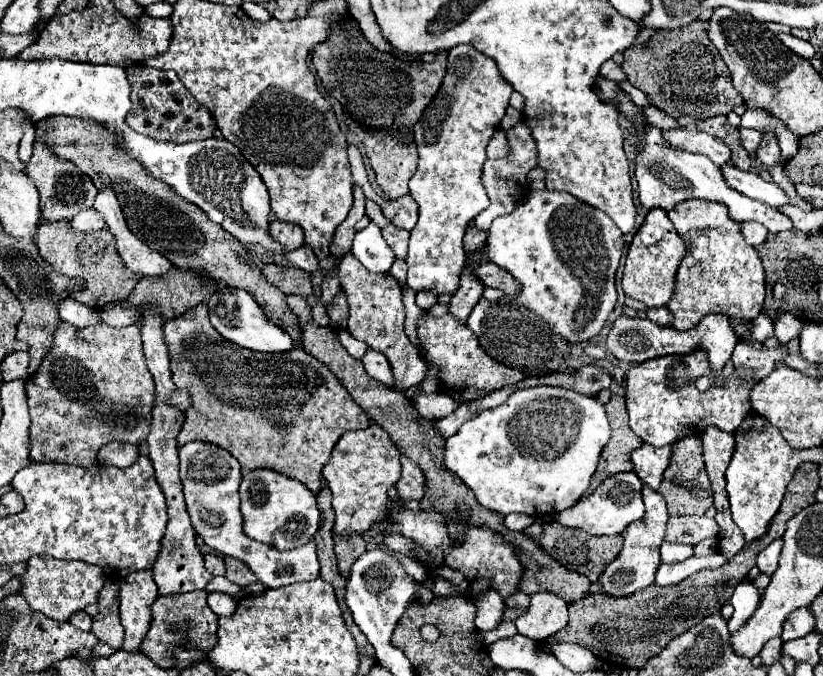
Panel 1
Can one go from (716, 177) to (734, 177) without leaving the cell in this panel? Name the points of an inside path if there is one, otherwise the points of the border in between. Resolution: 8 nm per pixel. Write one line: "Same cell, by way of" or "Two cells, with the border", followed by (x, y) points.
Two cells, with the border (721, 168), (723, 179), (731, 189), (735, 189), (735, 191), (739, 191), (739, 193), (743, 193), (743, 195), (751, 199), (765, 203)

